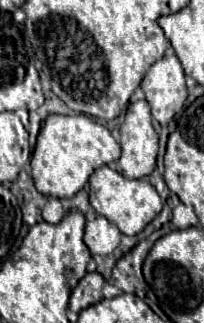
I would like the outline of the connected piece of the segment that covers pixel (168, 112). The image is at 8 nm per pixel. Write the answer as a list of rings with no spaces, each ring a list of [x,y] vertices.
[[[172,55],[156,61],[142,79],[142,89],[146,93],[146,101],[152,107],[152,117],[162,127],[166,127],[172,117],[184,107],[184,101],[188,97],[184,71],[178,57]]]

